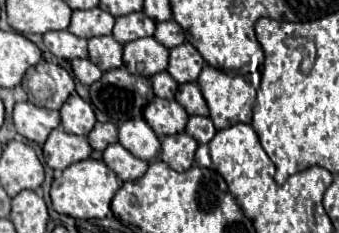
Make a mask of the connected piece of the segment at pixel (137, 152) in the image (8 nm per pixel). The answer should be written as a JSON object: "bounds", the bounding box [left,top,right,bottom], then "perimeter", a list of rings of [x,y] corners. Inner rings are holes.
{"bounds":[119,119,161,161],"perimeter":[[[143,119],[125,121],[119,127],[119,143],[129,153],[133,153],[135,157],[139,157],[143,161],[155,159],[161,151],[161,143],[159,143],[157,135],[153,133],[153,129]]]}

